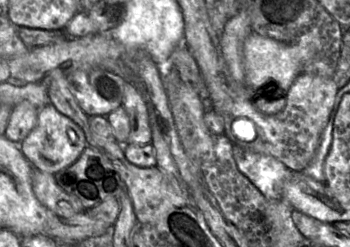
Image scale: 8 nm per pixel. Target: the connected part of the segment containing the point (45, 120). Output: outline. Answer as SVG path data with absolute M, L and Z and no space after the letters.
M48 104L39 109L35 127L18 145L33 168L55 174L75 162L88 144L82 128L61 114L54 105Z

